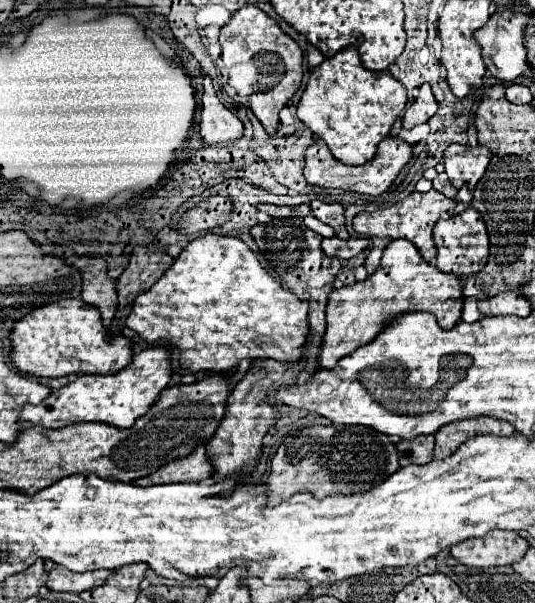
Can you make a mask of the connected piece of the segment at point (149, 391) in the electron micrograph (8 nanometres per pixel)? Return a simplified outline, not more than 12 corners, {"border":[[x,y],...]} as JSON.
{"border":[[162,346],[126,370],[88,374],[26,404],[42,428],[76,422],[134,426],[170,382]]}

